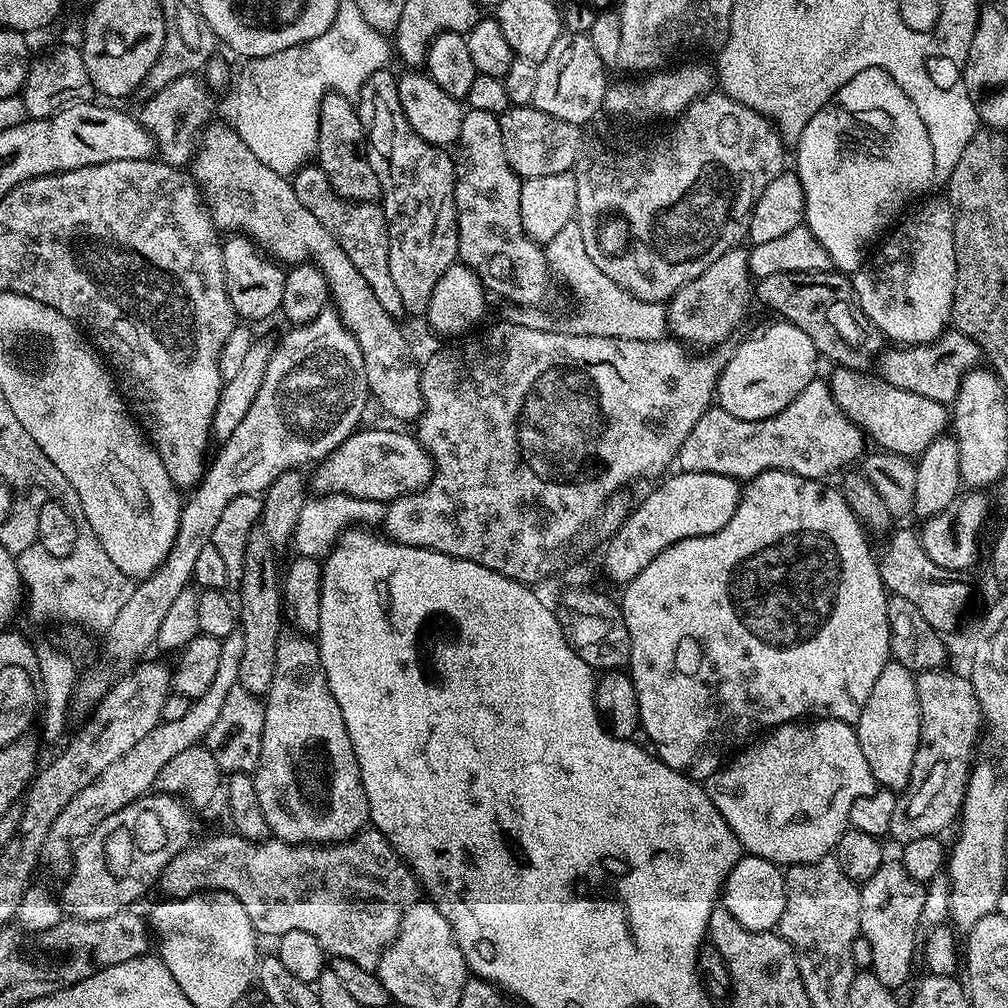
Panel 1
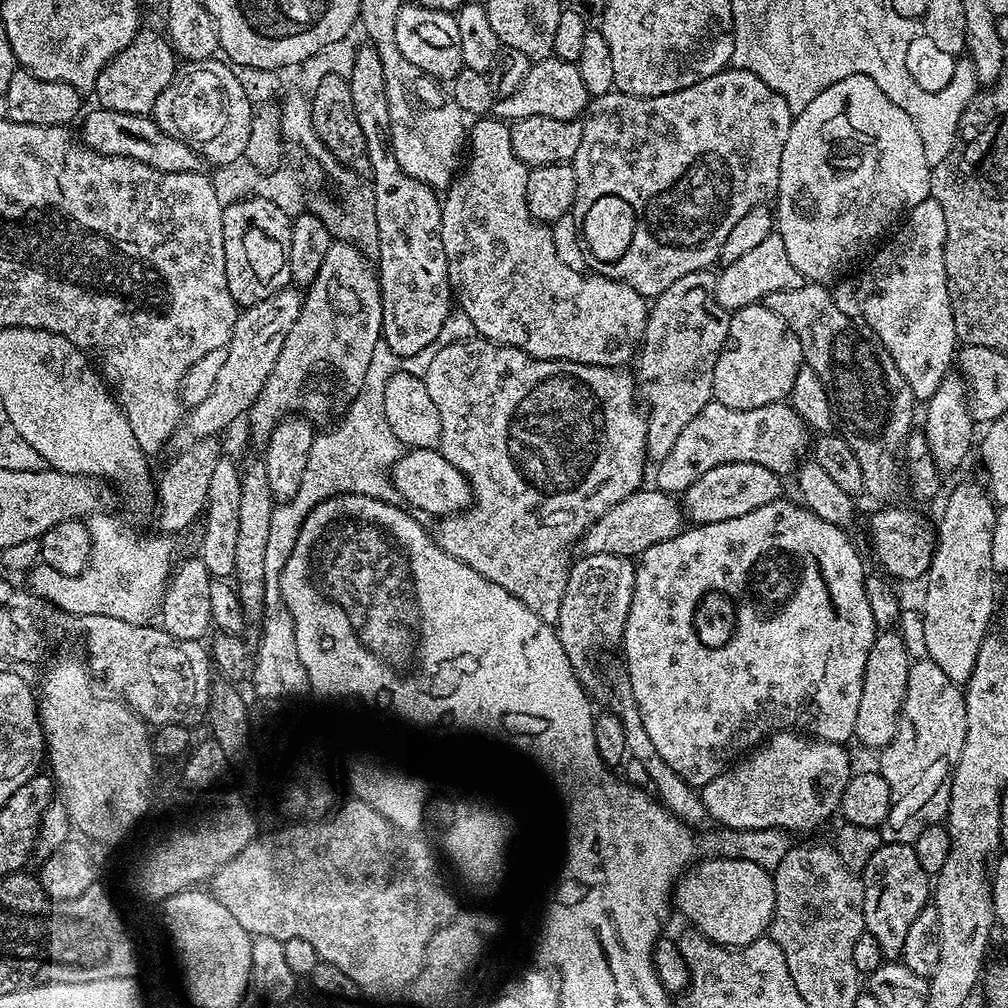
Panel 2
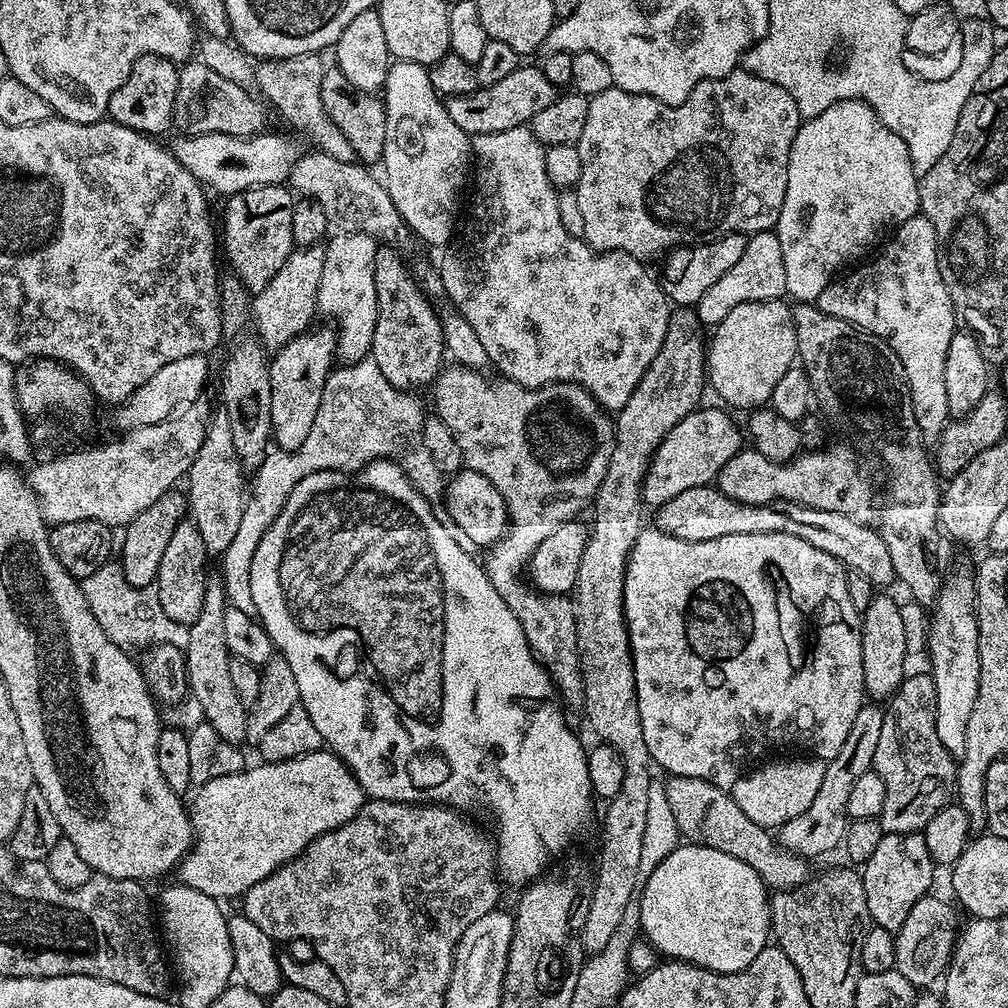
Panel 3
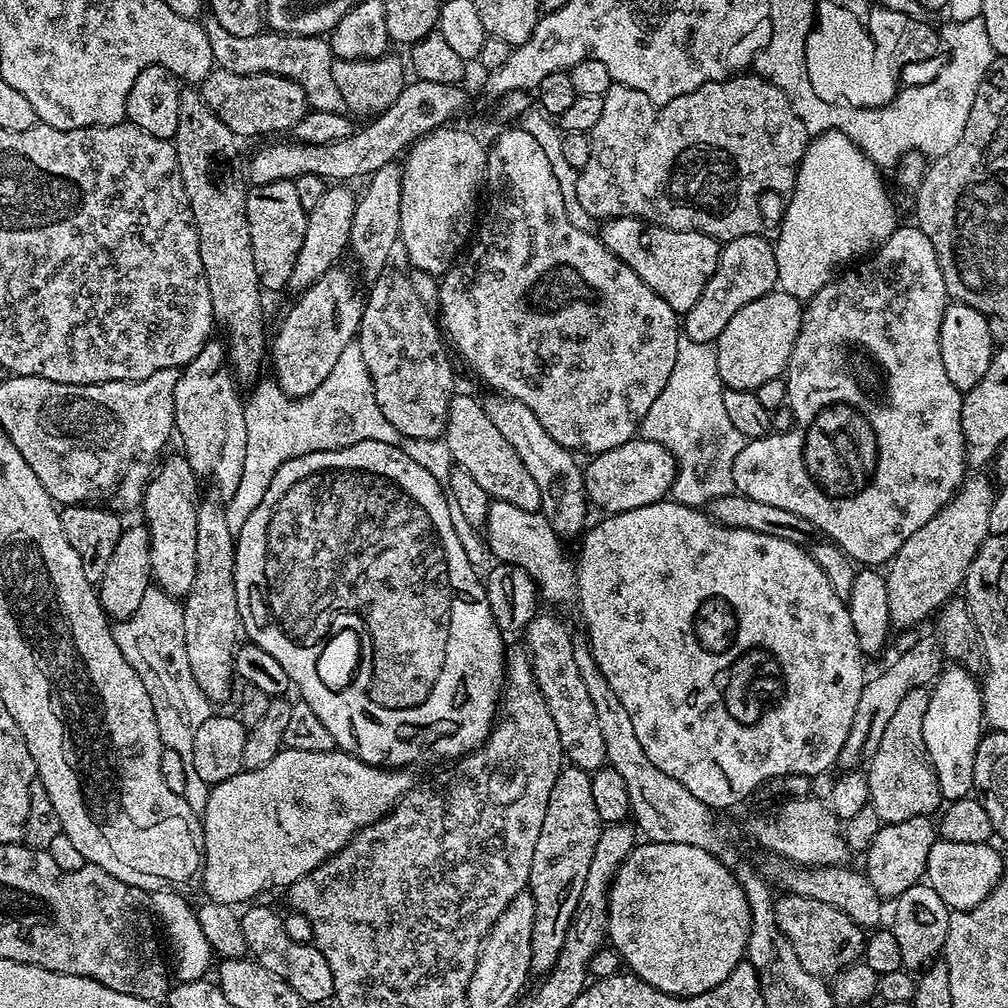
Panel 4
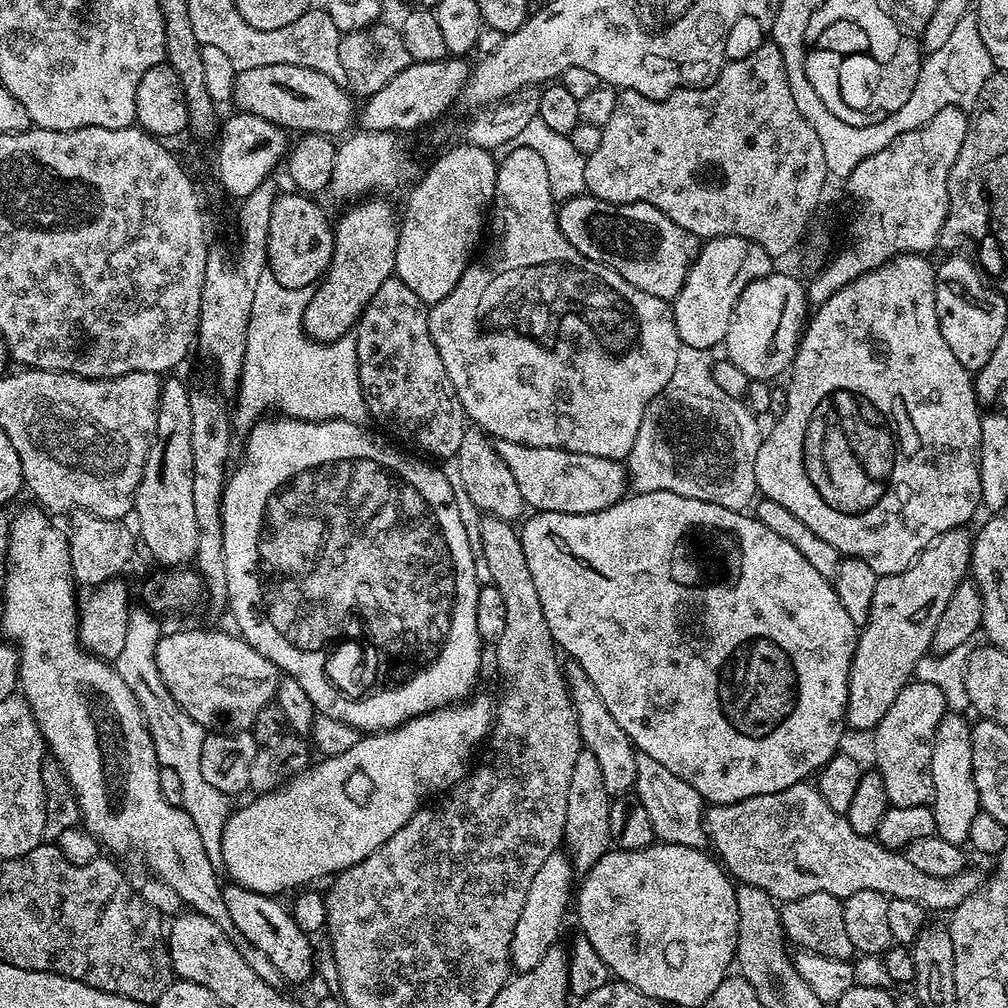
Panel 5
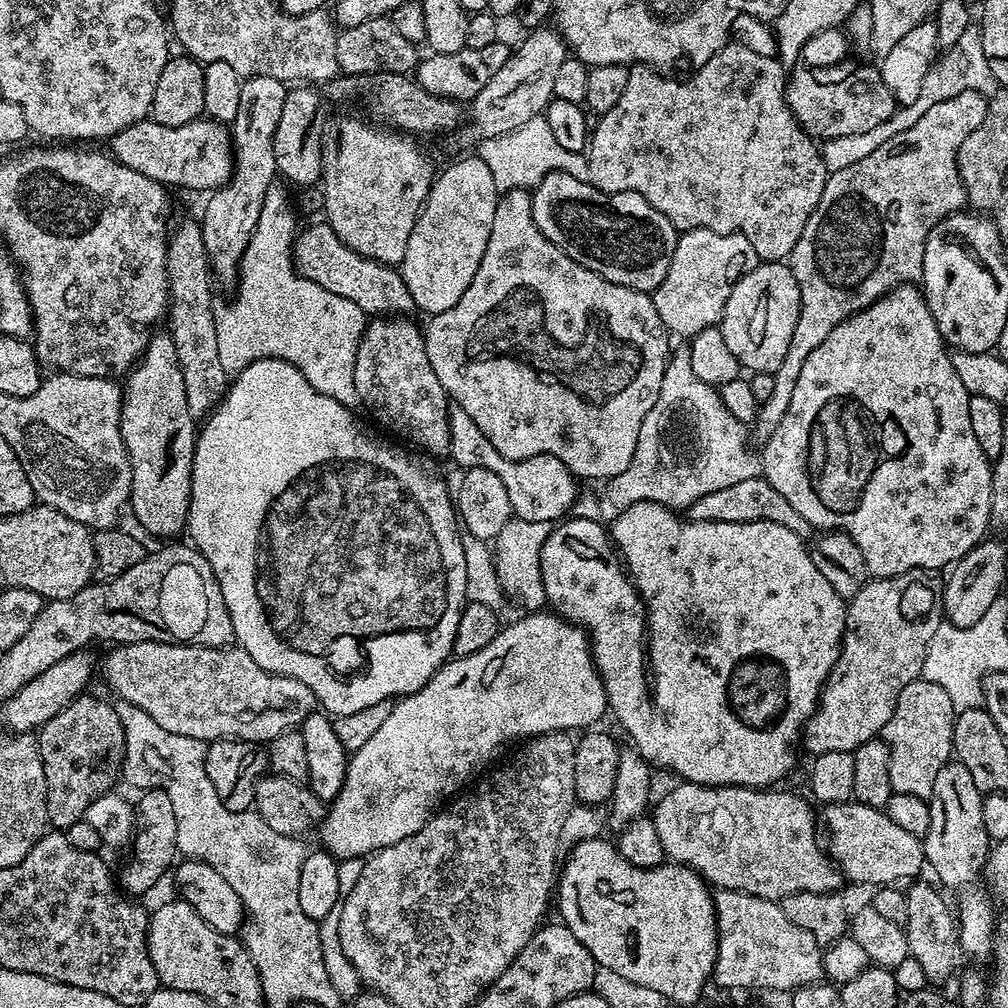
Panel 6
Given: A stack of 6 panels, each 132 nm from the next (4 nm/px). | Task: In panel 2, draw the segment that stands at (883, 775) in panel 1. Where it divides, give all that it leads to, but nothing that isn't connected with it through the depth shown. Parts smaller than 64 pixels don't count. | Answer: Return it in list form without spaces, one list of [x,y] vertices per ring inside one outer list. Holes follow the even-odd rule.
[[[896,630],[881,631],[873,642],[866,660],[862,702],[858,702],[855,739],[861,740],[868,748],[887,749],[896,739],[897,732],[901,731],[909,663],[907,642],[896,633]]]

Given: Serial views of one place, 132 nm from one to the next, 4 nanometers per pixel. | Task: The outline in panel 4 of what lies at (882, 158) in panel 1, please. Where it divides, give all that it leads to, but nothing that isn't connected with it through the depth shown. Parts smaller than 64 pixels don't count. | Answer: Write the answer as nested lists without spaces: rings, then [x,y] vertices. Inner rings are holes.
[[[822,132],[809,143],[800,159],[800,167],[796,170],[796,186],[790,193],[792,201],[789,202],[788,209],[784,212],[784,221],[780,224],[780,237],[774,240],[779,291],[790,294],[801,302],[811,300],[823,284],[833,279],[837,270],[849,263],[847,260],[851,256],[860,258],[871,253],[896,231],[896,208],[884,189],[880,172],[876,163],[846,134]]]

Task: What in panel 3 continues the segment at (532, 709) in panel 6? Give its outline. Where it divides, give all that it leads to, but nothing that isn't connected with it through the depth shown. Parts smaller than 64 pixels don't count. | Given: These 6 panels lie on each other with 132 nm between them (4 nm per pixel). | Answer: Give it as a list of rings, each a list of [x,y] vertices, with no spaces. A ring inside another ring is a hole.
[[[331,750],[308,752],[276,764],[260,762],[257,765],[257,768],[249,767],[243,772],[214,778],[195,789],[196,797],[192,804],[190,802],[194,843],[179,865],[179,883],[202,890],[207,896],[241,897],[261,875],[268,875],[283,862],[297,856],[313,837],[347,824],[354,814],[358,814],[366,799],[364,787]]]

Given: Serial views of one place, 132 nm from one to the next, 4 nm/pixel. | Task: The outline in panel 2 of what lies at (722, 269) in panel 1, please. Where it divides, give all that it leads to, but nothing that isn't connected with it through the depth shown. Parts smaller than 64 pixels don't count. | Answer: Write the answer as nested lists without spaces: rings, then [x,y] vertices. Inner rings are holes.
[[[709,269],[686,274],[685,277],[678,278],[673,285],[668,286],[651,303],[647,328],[636,360],[639,362],[636,376],[643,403],[645,400],[650,408],[646,414],[647,450],[648,456],[654,458],[653,461],[664,460],[677,441],[682,428],[704,406],[713,401],[714,366],[717,365],[718,358],[729,343],[731,322],[731,313],[723,309],[716,300],[716,277],[717,275]]]

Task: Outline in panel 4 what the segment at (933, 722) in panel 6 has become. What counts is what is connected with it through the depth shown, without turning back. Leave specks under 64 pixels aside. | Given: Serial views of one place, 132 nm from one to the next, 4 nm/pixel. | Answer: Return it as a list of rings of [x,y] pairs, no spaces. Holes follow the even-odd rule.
[[[922,687],[910,690],[910,694],[902,698],[897,712],[891,716],[886,730],[882,733],[878,750],[870,758],[869,764],[872,765],[867,765],[872,795],[870,807],[884,824],[906,822],[906,818],[919,816],[931,817],[941,807],[938,778],[926,750],[926,738],[922,738],[922,718],[926,718],[929,695],[929,689]]]

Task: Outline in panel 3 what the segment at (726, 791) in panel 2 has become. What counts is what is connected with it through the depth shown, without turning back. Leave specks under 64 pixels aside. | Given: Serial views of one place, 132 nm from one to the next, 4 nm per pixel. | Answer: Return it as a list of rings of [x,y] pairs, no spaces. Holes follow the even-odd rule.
[[[804,754],[797,756],[800,756],[797,760],[772,760],[761,768],[753,767],[732,785],[731,798],[758,827],[776,830],[781,824],[790,822],[790,818],[798,818],[798,814],[810,810],[810,802],[814,802],[822,786],[826,764],[823,760],[809,758]]]

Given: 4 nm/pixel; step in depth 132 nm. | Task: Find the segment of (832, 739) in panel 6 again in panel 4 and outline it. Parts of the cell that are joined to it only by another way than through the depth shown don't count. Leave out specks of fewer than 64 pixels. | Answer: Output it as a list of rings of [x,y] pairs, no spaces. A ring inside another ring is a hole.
[[[972,474],[961,484],[952,501],[926,526],[914,530],[896,551],[886,568],[890,594],[890,618],[899,628],[912,628],[931,617],[947,600],[961,591],[968,567],[990,533],[990,506],[996,497],[996,488],[984,474]]]

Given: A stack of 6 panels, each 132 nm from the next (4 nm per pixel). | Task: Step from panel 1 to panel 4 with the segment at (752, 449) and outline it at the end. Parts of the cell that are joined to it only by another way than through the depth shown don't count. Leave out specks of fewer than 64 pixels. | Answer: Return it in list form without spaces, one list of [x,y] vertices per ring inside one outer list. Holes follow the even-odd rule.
[[[633,438],[621,448],[595,453],[589,464],[583,465],[584,491],[589,501],[608,514],[638,510],[638,506],[650,506],[665,499],[672,491],[676,478],[676,460],[670,450],[658,442]]]

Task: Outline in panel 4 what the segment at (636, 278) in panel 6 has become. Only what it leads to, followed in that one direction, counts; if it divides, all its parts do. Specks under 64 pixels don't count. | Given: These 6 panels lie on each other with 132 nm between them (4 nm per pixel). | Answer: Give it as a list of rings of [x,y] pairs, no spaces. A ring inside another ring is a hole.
[[[616,216],[603,221],[598,235],[602,243],[610,249],[616,259],[626,262],[642,282],[676,311],[683,314],[698,302],[706,282],[718,266],[722,247],[721,241],[702,232],[675,232],[669,228],[646,226],[637,216]]]

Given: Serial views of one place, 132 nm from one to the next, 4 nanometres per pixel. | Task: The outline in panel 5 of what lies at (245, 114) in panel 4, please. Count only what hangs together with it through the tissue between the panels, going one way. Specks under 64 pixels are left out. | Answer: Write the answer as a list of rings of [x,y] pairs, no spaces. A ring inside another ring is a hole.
[[[271,64],[270,66],[254,66],[254,70],[237,72],[231,103],[241,112],[249,112],[258,118],[266,118],[266,122],[277,124],[292,134],[323,134],[336,138],[339,132],[347,133],[348,127],[354,124],[357,105],[352,105],[353,97],[347,87],[334,83],[326,74],[318,74],[318,70],[310,70],[306,66],[290,66],[289,64]]]

